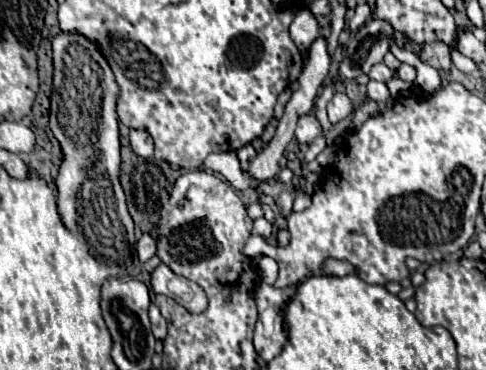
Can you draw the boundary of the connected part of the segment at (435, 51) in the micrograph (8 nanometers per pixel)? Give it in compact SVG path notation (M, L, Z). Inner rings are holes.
M433 42L433 44L425 44L423 52L421 52L421 60L425 64L431 64L437 70L449 72L451 70L451 58L449 58L449 46L445 46L443 42Z

